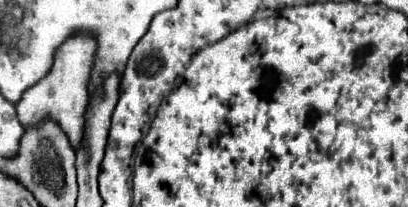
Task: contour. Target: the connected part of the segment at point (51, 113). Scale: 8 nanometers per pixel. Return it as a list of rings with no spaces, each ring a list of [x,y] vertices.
[[[76,36],[62,44],[62,48],[56,52],[54,66],[50,74],[28,88],[28,92],[22,96],[22,100],[16,104],[18,110],[18,120],[24,128],[34,128],[42,120],[54,120],[58,126],[64,130],[64,134],[70,140],[70,146],[74,150],[82,148],[82,132],[84,132],[84,112],[88,104],[88,76],[90,76],[90,64],[94,62],[94,52],[96,52],[96,42],[90,36]]]

